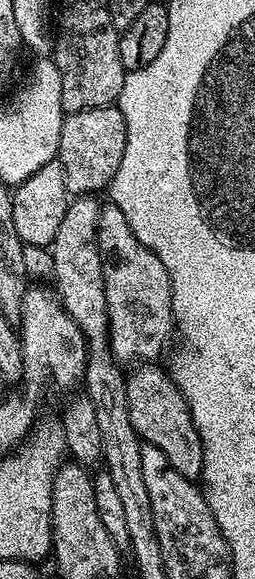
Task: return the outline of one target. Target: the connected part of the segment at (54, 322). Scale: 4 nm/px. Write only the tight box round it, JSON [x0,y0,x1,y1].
[17,287,87,389]

